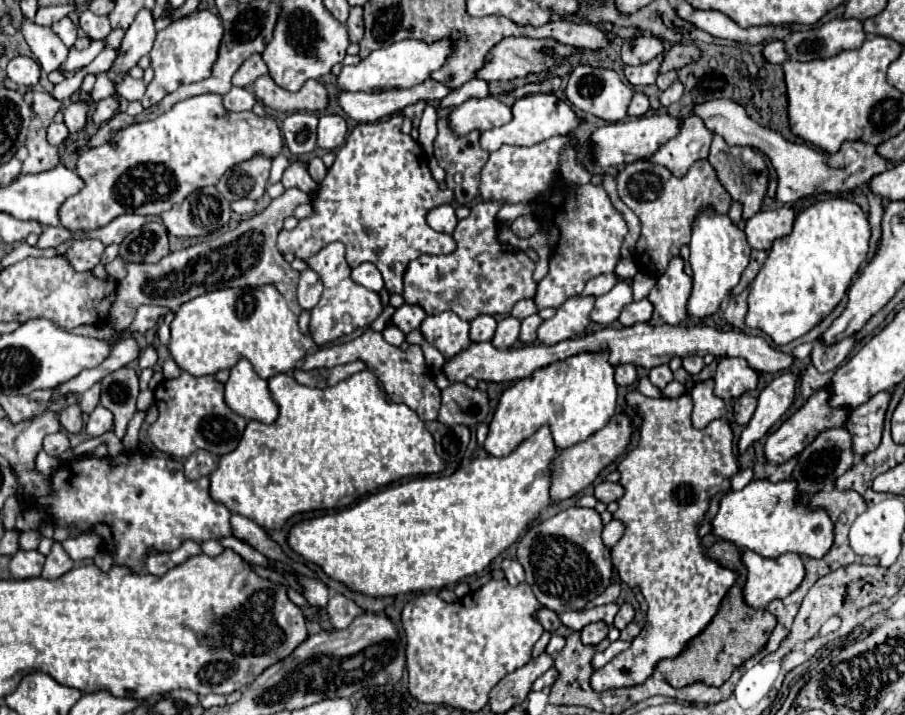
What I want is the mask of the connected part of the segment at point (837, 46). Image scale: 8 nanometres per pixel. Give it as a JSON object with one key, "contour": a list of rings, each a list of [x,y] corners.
{"contour":[[[829,20],[819,28],[791,34],[785,38],[785,48],[791,54],[791,60],[807,62],[815,58],[835,56],[841,50],[859,48],[865,38],[867,34],[861,20]]]}

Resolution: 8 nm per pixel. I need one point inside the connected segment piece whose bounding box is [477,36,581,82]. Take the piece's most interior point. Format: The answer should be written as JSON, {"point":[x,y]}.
{"point":[512,58]}

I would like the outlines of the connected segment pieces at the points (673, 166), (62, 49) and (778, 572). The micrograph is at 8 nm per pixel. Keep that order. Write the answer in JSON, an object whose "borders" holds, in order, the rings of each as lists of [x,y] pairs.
{"borders":[[[[689,116],[683,120],[681,132],[663,144],[649,160],[669,168],[675,176],[683,176],[693,162],[707,158],[711,138],[713,134],[705,128],[701,118]]],[[[25,20],[21,30],[41,68],[47,74],[59,70],[61,62],[65,62],[65,54],[69,54],[69,48],[59,40],[59,36],[51,28],[39,26],[31,20]]],[[[743,550],[747,564],[747,584],[743,588],[745,602],[753,608],[767,608],[769,602],[789,596],[805,578],[805,564],[799,554],[781,554],[779,558],[763,558],[751,550]]]]}

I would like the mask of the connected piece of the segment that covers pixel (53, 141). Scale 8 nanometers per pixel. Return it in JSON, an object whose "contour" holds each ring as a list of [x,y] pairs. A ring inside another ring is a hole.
{"contour":[[[55,122],[49,124],[49,128],[47,128],[47,142],[51,146],[61,146],[67,136],[69,136],[69,130],[67,130],[65,124],[55,124]]]}

